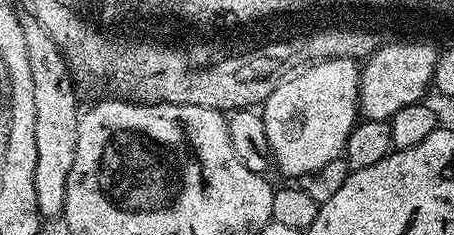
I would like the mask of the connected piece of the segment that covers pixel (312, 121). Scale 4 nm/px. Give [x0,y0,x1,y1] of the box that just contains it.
[262,59,361,177]

